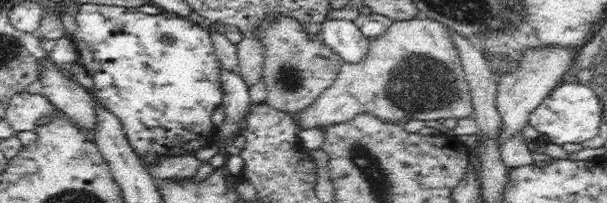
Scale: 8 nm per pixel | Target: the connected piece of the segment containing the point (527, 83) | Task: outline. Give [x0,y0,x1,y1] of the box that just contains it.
[496,45,577,144]

